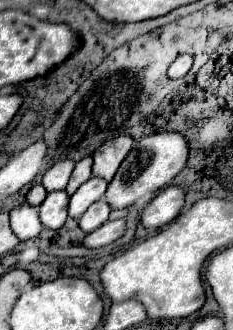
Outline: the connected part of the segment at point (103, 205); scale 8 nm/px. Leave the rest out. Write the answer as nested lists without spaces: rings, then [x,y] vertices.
[[[105,200],[95,202],[95,204],[93,204],[93,206],[79,218],[79,226],[81,226],[81,230],[87,232],[87,234],[93,232],[93,230],[97,230],[101,224],[107,222],[109,212],[111,212],[111,206],[109,206]]]

